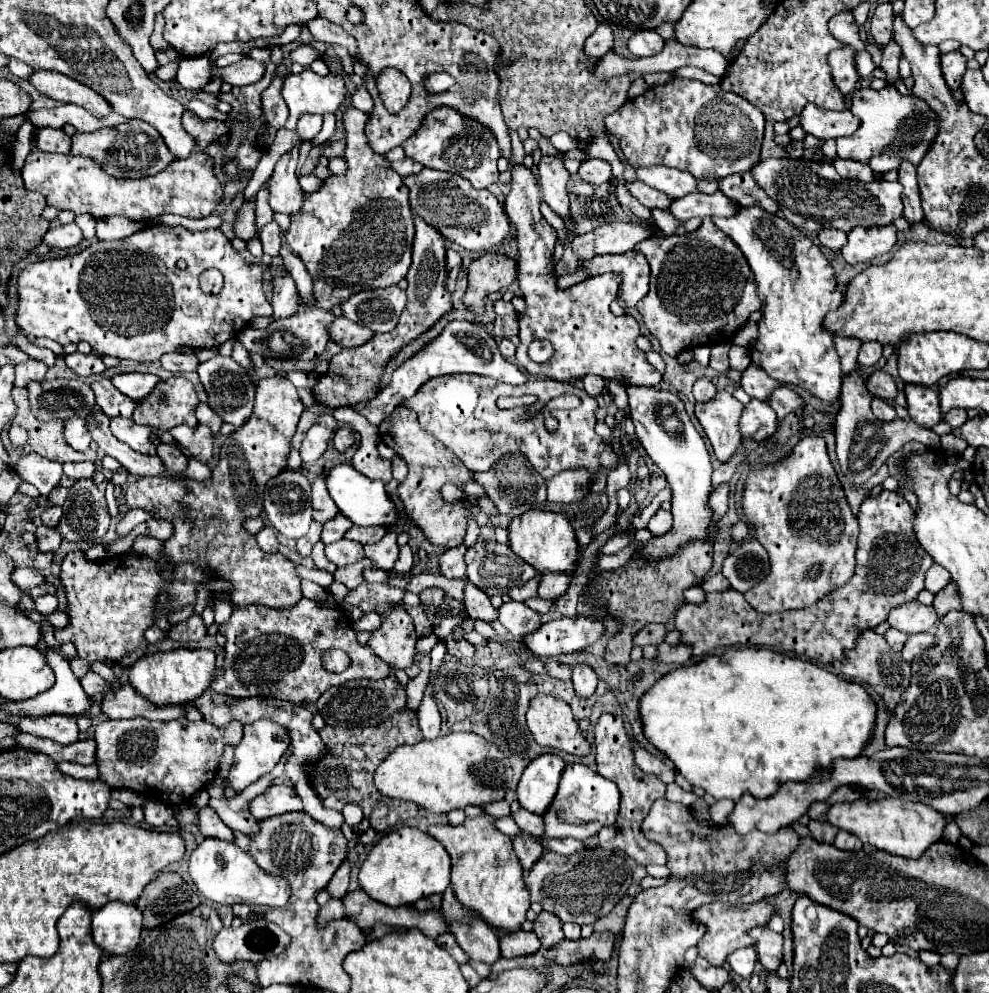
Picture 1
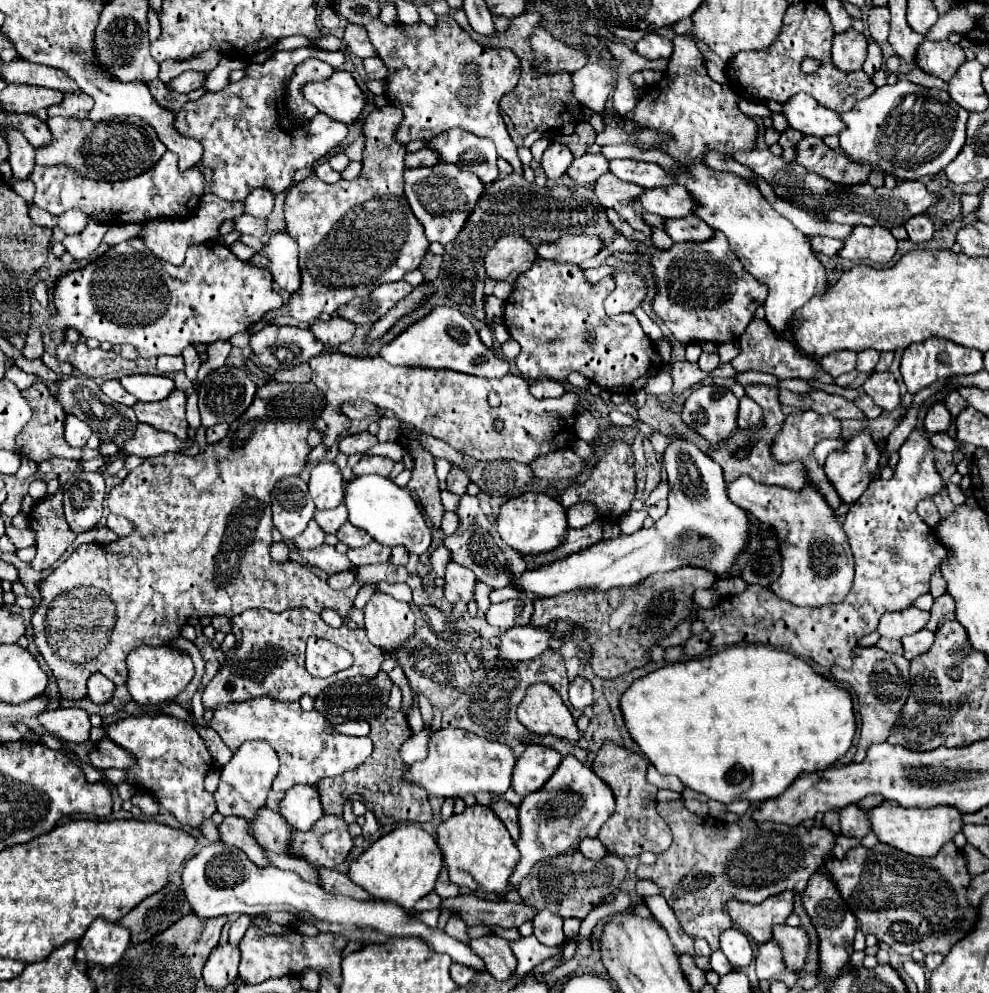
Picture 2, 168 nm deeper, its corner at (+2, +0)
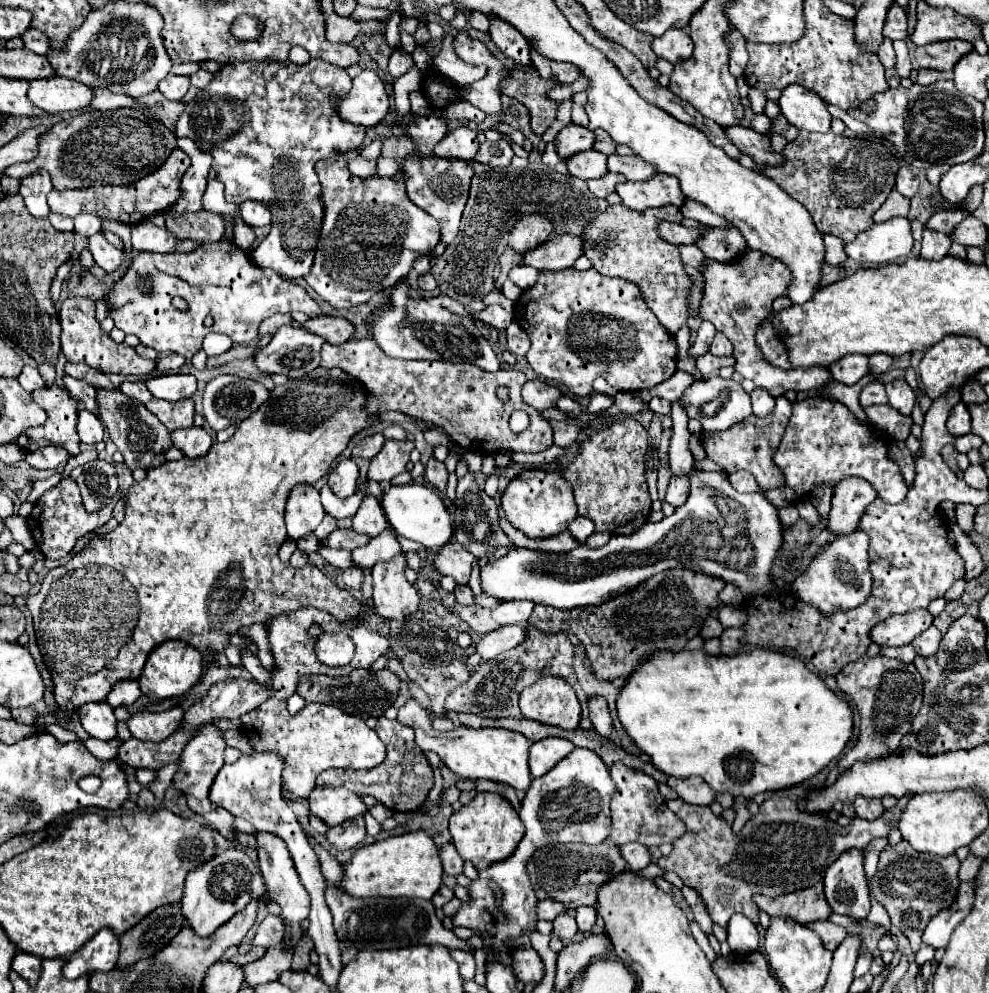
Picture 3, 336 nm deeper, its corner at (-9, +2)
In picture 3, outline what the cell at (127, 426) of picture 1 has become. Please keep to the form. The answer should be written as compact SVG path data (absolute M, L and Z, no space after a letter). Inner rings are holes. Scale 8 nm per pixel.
M191 427L191 429L183 429L183 431L173 431L171 439L175 443L175 447L179 447L189 459L197 459L207 455L207 451L213 445L211 435L201 429L201 427Z

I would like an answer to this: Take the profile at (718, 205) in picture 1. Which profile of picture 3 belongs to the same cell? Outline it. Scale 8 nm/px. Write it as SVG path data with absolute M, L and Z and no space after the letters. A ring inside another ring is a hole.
M657 173L647 181L623 181L617 185L619 187L615 187L615 191L619 193L621 201L635 211L643 211L647 207L665 207L665 205L681 207L685 201L679 181L673 175Z

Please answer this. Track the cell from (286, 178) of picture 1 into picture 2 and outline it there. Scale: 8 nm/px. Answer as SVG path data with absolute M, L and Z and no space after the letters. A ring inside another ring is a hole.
M256 189L250 197L246 197L246 213L254 217L268 217L274 207L274 195L270 189Z

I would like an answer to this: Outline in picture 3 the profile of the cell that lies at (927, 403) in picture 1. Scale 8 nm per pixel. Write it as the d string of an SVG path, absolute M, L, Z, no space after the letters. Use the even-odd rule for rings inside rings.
M959 401L959 403L951 409L951 415L949 415L949 419L947 419L947 431L949 431L953 437L971 433L971 417L969 417L969 411L967 411L967 407L965 407L963 401Z

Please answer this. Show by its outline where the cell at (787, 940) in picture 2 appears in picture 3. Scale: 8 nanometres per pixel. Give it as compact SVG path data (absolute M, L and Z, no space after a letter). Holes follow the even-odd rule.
M815 921L815 923L809 923L809 927L815 927L815 931L819 931L819 937L823 939L825 947L831 951L835 951L839 947L839 943L847 937L845 927L833 925L831 921Z

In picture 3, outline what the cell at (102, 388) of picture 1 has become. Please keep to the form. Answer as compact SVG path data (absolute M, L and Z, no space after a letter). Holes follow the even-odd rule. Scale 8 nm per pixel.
M123 381L121 387L119 387L127 397L133 397L133 399L139 399L141 403L147 403L153 399L151 391L147 389L145 381Z

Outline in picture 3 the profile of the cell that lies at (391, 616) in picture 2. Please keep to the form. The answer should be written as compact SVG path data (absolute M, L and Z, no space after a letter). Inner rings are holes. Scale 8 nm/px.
M405 553L395 555L389 561L375 563L373 575L373 607L379 617L385 621L397 619L403 621L415 613L419 605L417 589L405 579L407 559Z

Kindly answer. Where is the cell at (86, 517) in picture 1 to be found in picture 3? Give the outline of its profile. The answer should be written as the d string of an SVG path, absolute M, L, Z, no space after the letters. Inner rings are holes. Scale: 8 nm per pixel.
M95 459L83 465L83 473L79 475L77 485L83 495L83 505L91 513L105 507L107 499L111 499L119 487L115 467L103 459Z

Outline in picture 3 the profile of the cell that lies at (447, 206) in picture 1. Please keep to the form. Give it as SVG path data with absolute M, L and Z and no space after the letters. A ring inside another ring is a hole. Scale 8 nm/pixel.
M427 157L427 159L403 159L403 171L407 175L407 195L409 199L433 215L441 225L441 241L451 243L459 231L461 213L465 209L469 197L469 183L473 177L473 167L465 159L441 159L441 157Z

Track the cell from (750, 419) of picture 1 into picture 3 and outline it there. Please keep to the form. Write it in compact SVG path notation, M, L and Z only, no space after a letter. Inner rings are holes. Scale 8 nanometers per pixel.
M755 389L751 393L751 401L753 401L753 415L757 417L767 417L775 407L775 397L771 397L771 393L763 389Z

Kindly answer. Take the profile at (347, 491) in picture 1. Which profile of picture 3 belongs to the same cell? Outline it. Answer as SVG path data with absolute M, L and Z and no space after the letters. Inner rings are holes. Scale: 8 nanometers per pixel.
M407 483L403 487L389 487L387 491L383 491L383 511L399 535L417 541L427 549L443 547L445 543L449 543L455 531L443 497L425 483Z

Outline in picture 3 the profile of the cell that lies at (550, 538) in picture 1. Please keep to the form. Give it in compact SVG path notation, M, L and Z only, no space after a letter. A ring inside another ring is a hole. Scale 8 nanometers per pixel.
M525 469L511 479L501 495L501 509L513 527L531 537L557 535L577 517L573 487L559 473L547 473L541 469Z

